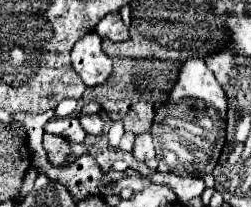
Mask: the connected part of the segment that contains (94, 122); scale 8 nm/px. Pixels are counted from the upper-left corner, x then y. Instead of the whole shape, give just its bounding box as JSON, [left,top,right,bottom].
[79,115,103,135]

